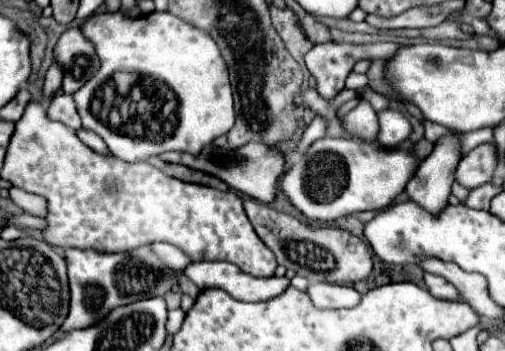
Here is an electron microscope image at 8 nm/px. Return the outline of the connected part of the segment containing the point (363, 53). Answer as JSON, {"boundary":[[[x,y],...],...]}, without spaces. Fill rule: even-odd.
{"boundary":[[[329,41],[315,45],[304,61],[317,79],[317,91],[325,99],[333,99],[341,89],[345,89],[345,79],[359,59],[387,59],[399,47],[401,45],[397,43],[354,45]]]}

